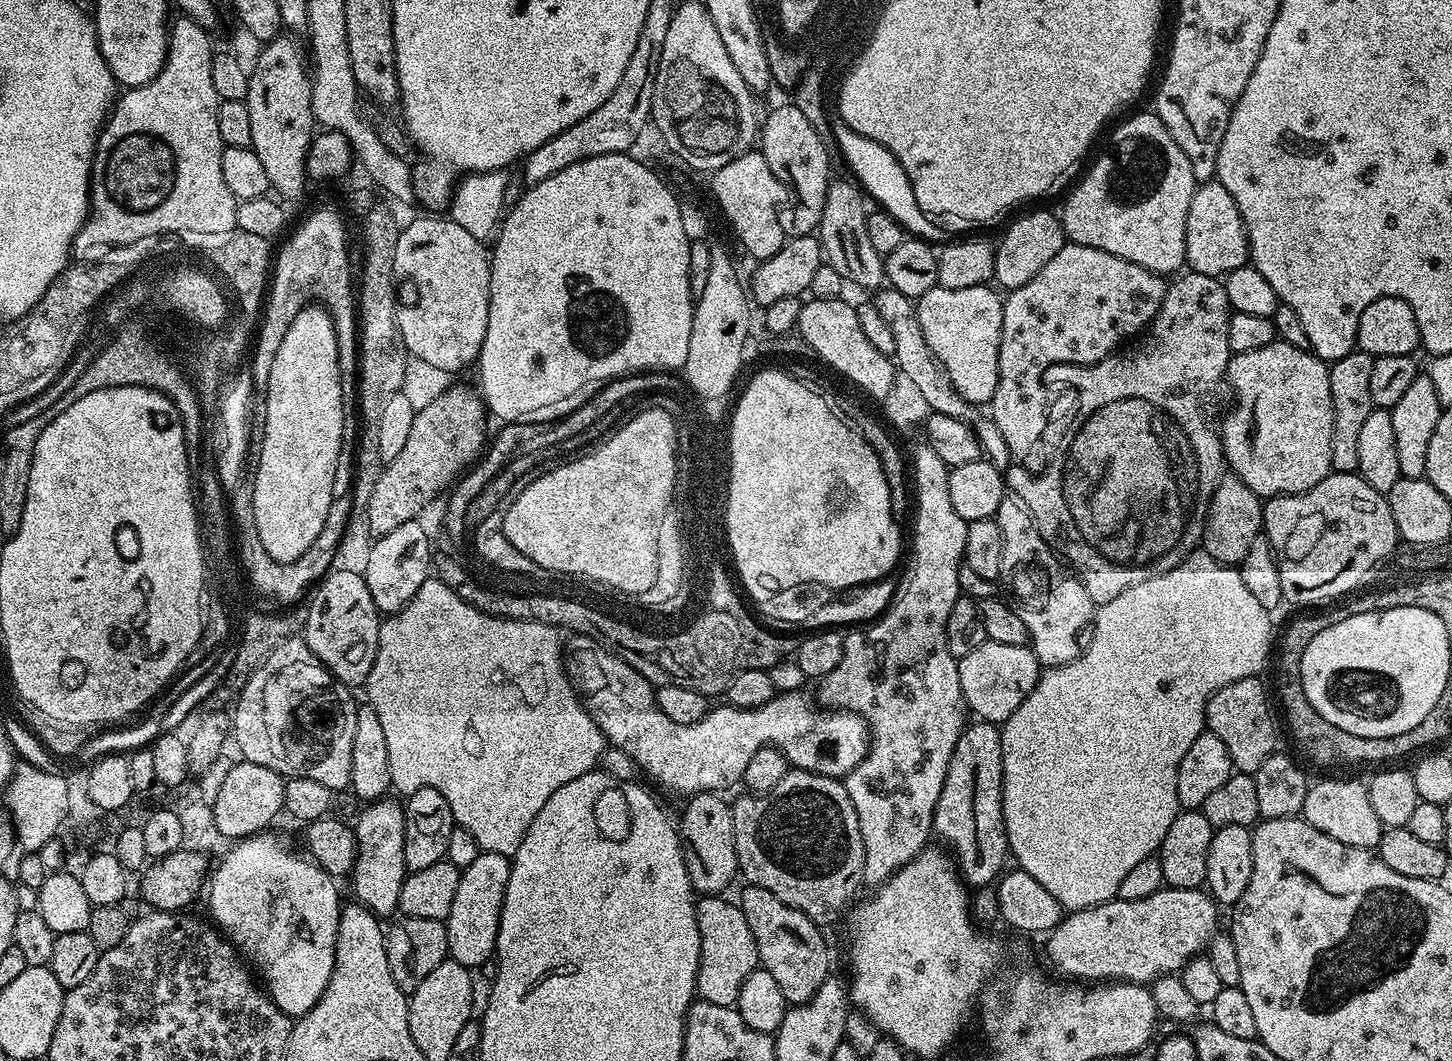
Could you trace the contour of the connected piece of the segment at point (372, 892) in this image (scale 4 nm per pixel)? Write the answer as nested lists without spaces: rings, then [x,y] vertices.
[[[381,798],[365,803],[360,817],[354,821],[356,836],[356,861],[350,873],[355,899],[372,913],[387,918],[398,909],[398,894],[406,875],[404,866],[404,835],[406,818],[404,804],[399,799]]]

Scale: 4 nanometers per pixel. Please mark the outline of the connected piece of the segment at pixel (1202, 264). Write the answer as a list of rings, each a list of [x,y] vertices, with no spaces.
[[[1213,178],[1201,183],[1190,198],[1190,210],[1186,210],[1186,250],[1184,258],[1187,267],[1198,274],[1227,277],[1229,272],[1245,267],[1249,263],[1248,235],[1238,214],[1230,190]]]

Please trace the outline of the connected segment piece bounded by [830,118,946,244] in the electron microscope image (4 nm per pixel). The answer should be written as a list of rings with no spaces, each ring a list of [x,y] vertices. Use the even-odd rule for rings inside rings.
[[[839,118],[831,121],[830,127],[835,134],[835,140],[838,142],[839,150],[843,154],[845,165],[853,170],[853,177],[857,183],[863,188],[863,191],[872,199],[872,197],[879,203],[877,204],[883,211],[888,212],[899,224],[904,228],[905,233],[916,237],[917,239],[927,240],[931,244],[941,243],[946,237],[945,230],[938,224],[933,217],[928,213],[922,211],[918,206],[917,199],[914,195],[914,188],[910,184],[909,175],[902,169],[901,163],[884,146],[873,139],[867,138],[866,135],[858,134],[852,127],[844,120]]]

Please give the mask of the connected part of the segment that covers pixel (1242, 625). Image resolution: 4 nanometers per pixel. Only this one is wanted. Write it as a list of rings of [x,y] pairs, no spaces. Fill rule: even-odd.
[[[1203,550],[1191,552],[1178,566],[1174,566],[1174,570],[1166,570],[1166,574],[1158,574],[1154,578],[1146,578],[1146,582],[1138,582],[1138,586],[1130,586],[1130,590],[1122,590],[1122,594],[1118,594],[1118,598],[1113,598],[1110,602],[1099,605],[1096,610],[1096,623],[1092,630],[1090,638],[1090,646],[1081,654],[1074,662],[1070,662],[1066,666],[1058,666],[1057,668],[1044,668],[1040,673],[1040,680],[1036,684],[1036,689],[1031,692],[1022,702],[1022,706],[1018,706],[1018,710],[1014,710],[1014,714],[1010,714],[1010,718],[1004,721],[1000,728],[1000,741],[1002,742],[1002,814],[1005,818],[1005,832],[1008,835],[1008,851],[1011,859],[1016,859],[1015,863],[1026,874],[1030,874],[1030,878],[1038,878],[1038,882],[1042,882],[1042,886],[1046,886],[1046,890],[1050,890],[1050,894],[1054,894],[1054,898],[1058,898],[1061,908],[1065,910],[1075,910],[1078,908],[1089,908],[1090,906],[1098,906],[1104,904],[1108,900],[1117,899],[1116,891],[1118,886],[1122,886],[1122,878],[1126,878],[1129,872],[1138,862],[1142,862],[1142,858],[1154,856],[1159,853],[1160,844],[1166,838],[1166,830],[1170,830],[1170,822],[1174,822],[1177,812],[1181,811],[1178,802],[1178,766],[1185,756],[1186,750],[1190,750],[1190,746],[1194,743],[1194,738],[1198,738],[1206,730],[1206,709],[1208,699],[1214,695],[1222,686],[1226,686],[1230,682],[1238,682],[1242,678],[1250,678],[1251,676],[1259,677],[1260,671],[1268,664],[1268,655],[1274,652],[1274,636],[1272,640],[1272,620],[1269,609],[1262,606],[1262,602],[1258,602],[1258,598],[1254,598],[1254,594],[1250,594],[1250,590],[1246,590],[1246,582],[1242,582],[1242,574],[1239,567],[1230,564],[1219,564],[1214,558],[1210,558],[1210,554],[1206,554]]]

